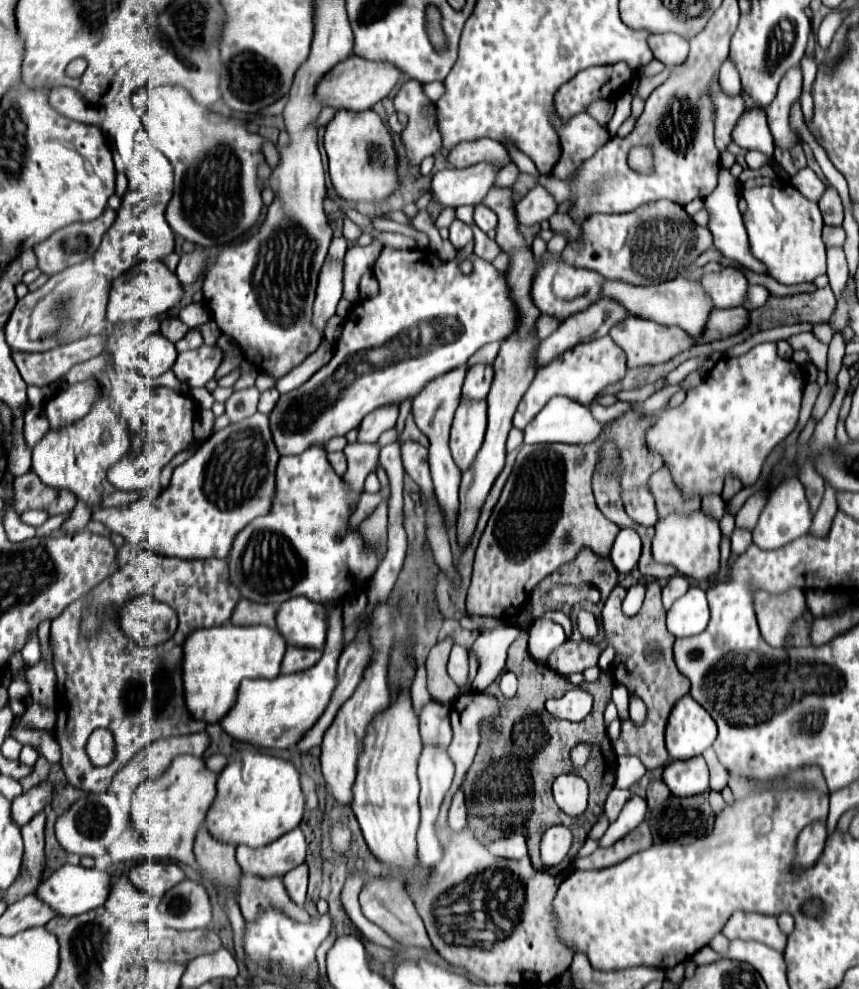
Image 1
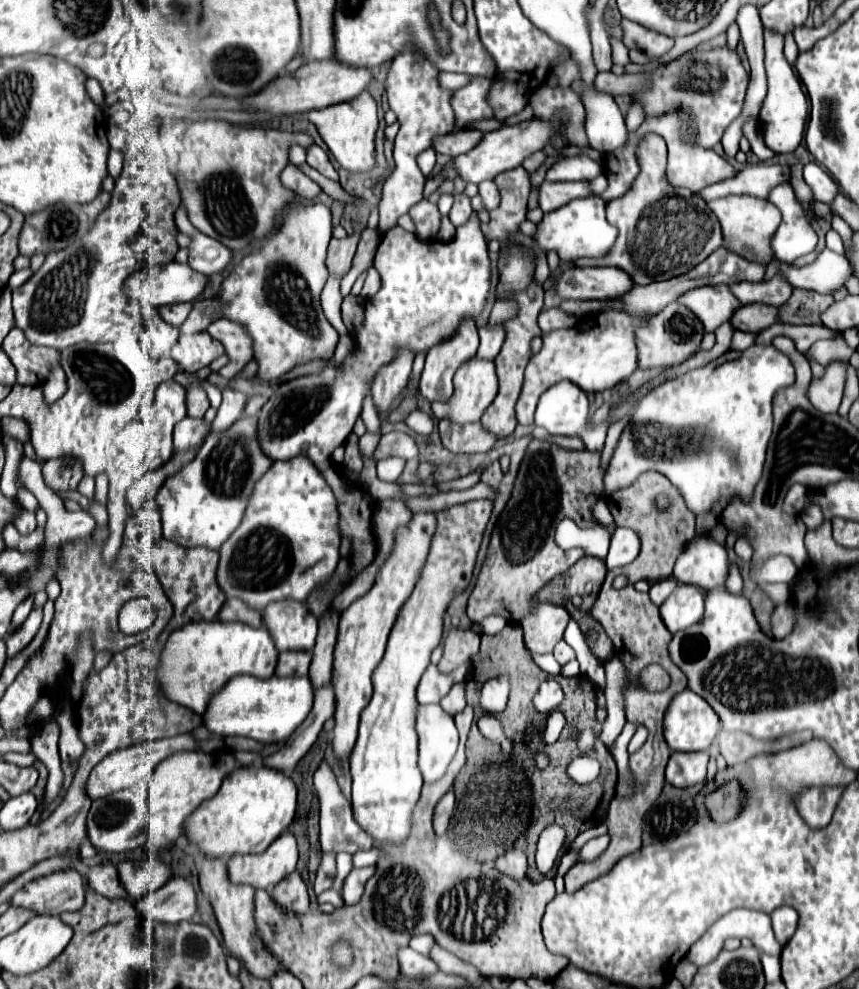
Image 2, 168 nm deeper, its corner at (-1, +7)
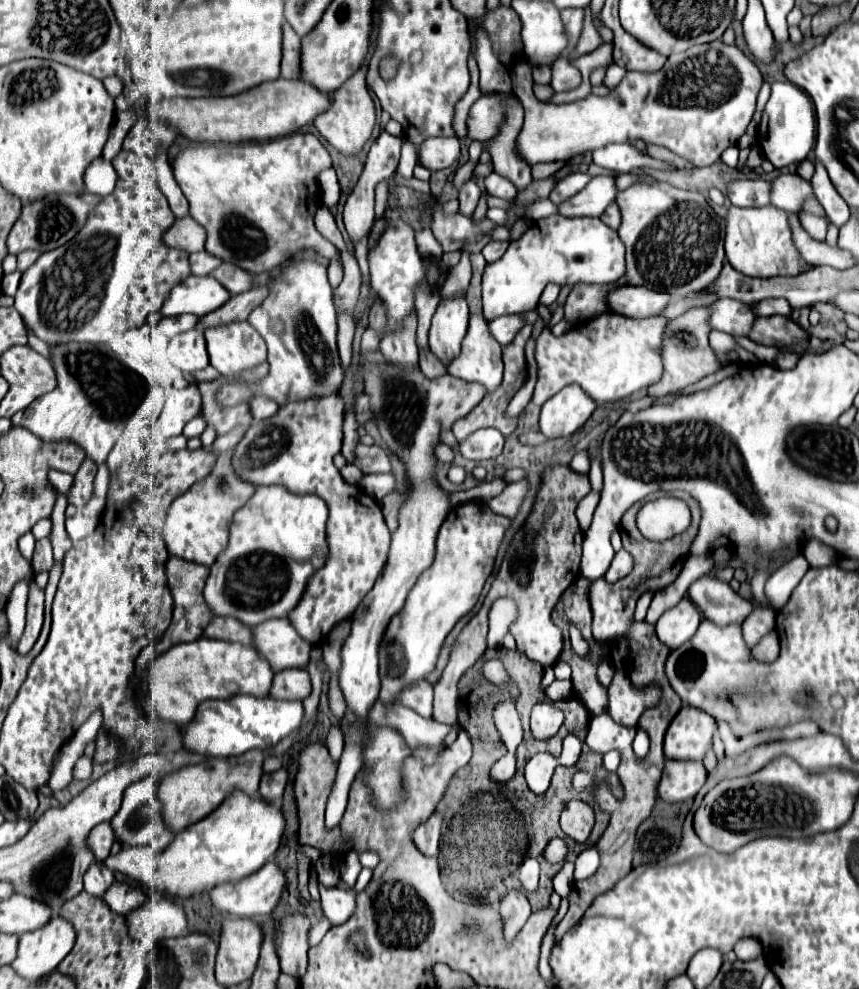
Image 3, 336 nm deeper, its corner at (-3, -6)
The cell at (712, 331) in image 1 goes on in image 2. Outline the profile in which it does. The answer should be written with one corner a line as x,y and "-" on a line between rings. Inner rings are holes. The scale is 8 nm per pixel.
761,303
743,305
731,317
733,327
739,331
747,331
747,333
759,333
767,329
769,325
773,325
775,321
777,321
777,307
761,305

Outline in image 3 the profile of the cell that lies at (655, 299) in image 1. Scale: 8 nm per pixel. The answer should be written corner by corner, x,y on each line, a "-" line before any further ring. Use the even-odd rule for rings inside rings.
721,298
709,304
707,308
709,308
709,326
713,330
727,332
731,336
747,336
755,320
751,306
745,306
731,298

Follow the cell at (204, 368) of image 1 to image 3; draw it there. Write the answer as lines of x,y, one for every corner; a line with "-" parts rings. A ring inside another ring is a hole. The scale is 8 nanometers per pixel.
193,328
175,336
169,344
169,354
171,364
187,374
193,374
209,366
209,354
205,350
205,338
201,328

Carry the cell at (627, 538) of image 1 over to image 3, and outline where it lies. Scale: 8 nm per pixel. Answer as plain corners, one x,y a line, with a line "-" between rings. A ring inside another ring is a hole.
619,550
615,554
615,558
613,558
607,574
605,574
605,580
607,582
617,582
617,580
625,578
631,570
633,570
633,556
629,552
625,552
625,550

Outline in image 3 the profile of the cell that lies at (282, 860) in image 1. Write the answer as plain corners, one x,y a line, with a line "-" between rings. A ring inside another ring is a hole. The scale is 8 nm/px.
267,862
261,870
253,872
247,878
241,878
237,882
225,882
219,884
211,890
211,902
219,912
227,912
229,916
237,916
237,918
253,918
253,916
267,916
273,914
273,910
277,908
281,894
285,890
287,884
287,876
285,872
279,868
277,862

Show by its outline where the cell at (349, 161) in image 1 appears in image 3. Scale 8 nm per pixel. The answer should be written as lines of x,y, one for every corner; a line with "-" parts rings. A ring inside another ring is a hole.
361,68
357,76
353,76
337,92
333,92
331,108
325,114
319,114
315,118
315,128
319,130
319,134
343,156
357,156
363,150
365,142
371,138
373,128
375,128
375,106
367,92
365,72
367,68

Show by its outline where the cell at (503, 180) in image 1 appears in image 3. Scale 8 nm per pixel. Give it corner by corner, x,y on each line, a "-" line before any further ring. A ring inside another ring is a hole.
549,162
549,164
535,164
533,166
533,180
545,180
553,176
565,162

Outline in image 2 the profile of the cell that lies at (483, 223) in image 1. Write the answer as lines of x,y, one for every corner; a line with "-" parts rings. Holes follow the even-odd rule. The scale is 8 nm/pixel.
483,181
483,183
479,183
479,195
483,197
483,203
485,203
485,207
489,211
495,209
495,207
499,207
501,195
499,195
499,189
497,189
495,181

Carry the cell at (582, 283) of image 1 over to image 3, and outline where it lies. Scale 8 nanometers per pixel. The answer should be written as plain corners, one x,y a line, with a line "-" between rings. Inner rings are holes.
619,286
607,294
611,312
627,318
657,316
669,302
669,294
655,292
645,286

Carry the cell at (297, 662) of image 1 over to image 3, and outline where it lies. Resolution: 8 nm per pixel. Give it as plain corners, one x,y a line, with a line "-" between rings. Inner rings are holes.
283,670
273,678
269,696
279,700
303,700
311,692
311,678
307,670

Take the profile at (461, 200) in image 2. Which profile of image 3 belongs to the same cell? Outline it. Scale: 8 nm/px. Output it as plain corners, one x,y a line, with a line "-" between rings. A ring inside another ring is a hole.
473,180
465,182
463,188
459,190
459,214
463,214
463,216
473,216
479,198
481,198
481,192
479,192
477,184
475,184

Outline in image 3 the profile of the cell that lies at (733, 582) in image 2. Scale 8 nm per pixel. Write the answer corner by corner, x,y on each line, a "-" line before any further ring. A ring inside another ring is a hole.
755,606
743,622
743,638
747,646
753,648
769,630
775,630
775,610

